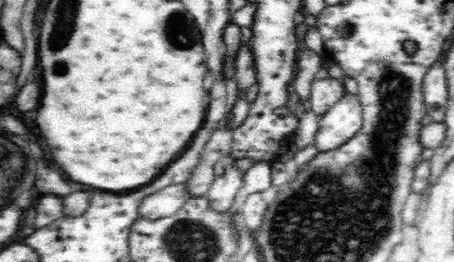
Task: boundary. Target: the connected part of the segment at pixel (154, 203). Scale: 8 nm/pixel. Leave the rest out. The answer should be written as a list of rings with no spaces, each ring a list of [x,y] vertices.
[[[185,183],[164,188],[158,194],[148,196],[138,205],[137,220],[158,220],[172,216],[190,198]]]

